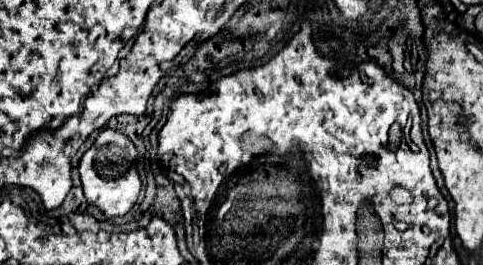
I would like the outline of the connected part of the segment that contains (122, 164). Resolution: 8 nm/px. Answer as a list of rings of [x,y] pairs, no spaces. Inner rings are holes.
[[[104,127],[98,133],[94,145],[82,155],[78,171],[80,171],[84,195],[88,203],[96,205],[106,217],[122,217],[134,207],[142,187],[136,159],[138,159],[138,149],[132,143],[132,139],[122,131],[110,127]]]

